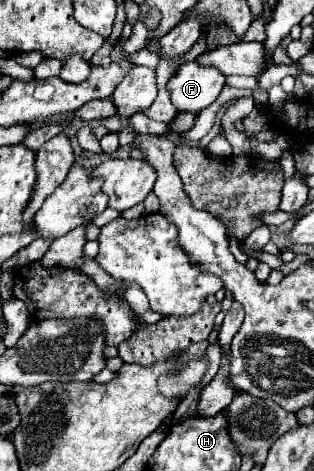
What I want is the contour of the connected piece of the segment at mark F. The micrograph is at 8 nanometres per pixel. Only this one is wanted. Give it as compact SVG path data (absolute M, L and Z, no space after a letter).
M189 61L167 83L171 101L179 111L199 113L209 107L225 87L225 75L217 67L203 67Z

